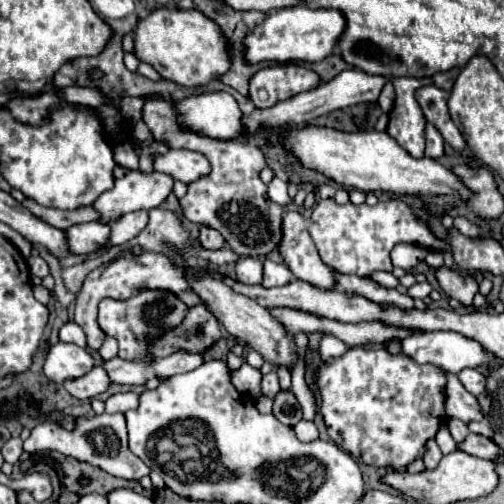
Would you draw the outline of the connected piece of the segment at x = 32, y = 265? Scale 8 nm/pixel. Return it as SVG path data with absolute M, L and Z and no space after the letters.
M29 257L27 259L27 265L29 265L29 271L31 271L31 275L35 275L35 277L47 277L49 275L49 265L41 259L41 257Z

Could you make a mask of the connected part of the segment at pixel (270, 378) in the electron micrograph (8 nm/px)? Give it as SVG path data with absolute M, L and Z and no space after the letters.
M275 369L269 375L263 375L261 391L267 397L275 397L275 393L279 393L279 377L277 377L277 371Z

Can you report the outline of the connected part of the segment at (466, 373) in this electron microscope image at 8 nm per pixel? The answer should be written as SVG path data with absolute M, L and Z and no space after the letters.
M463 369L463 371L459 373L459 381L461 381L461 383L465 385L465 389L467 389L469 393L473 393L473 395L483 393L483 391L485 391L485 383L487 383L485 375L481 375L477 369Z

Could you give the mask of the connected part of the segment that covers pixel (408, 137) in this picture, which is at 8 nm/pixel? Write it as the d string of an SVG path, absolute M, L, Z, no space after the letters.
M395 77L395 105L393 105L393 119L389 113L389 127L387 133L413 157L423 157L425 153L425 125L427 119L415 101L415 89L423 85L431 85L431 77Z

